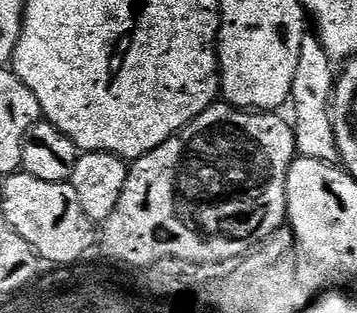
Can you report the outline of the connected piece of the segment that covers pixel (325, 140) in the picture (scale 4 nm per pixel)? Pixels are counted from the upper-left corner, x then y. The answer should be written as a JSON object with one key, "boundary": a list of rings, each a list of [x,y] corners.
{"boundary":[[[306,34],[300,45],[300,62],[296,65],[296,77],[292,77],[288,103],[289,106],[294,106],[292,126],[297,154],[304,159],[323,159],[326,163],[337,164],[339,162],[338,146],[330,116],[330,100],[336,82],[336,67],[334,71],[333,66],[335,67],[335,64],[317,34]]]}

